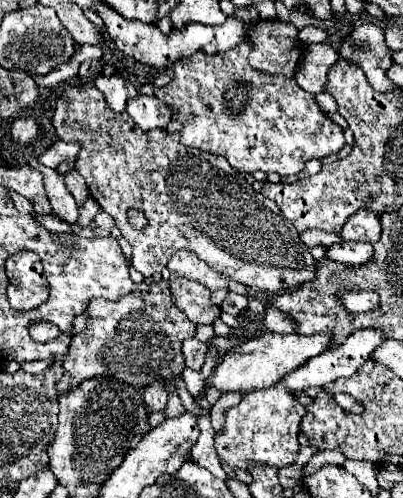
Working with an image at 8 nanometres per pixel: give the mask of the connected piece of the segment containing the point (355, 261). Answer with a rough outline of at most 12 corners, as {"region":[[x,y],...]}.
{"region":[[341,243],[327,257],[347,267],[371,261],[373,245]]}

